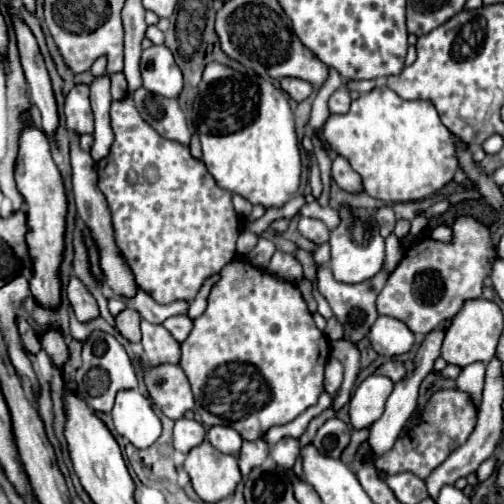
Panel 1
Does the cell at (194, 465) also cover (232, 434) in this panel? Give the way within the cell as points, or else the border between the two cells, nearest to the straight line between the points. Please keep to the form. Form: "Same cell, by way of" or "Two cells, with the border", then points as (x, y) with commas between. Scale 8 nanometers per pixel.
Two cells, with the border (207, 438), (208, 441), (212, 443), (213, 448), (218, 449), (218, 451), (221, 451), (222, 453), (237, 456)

